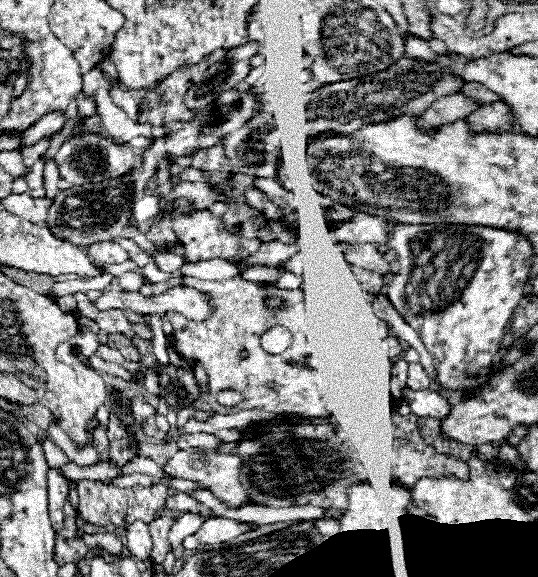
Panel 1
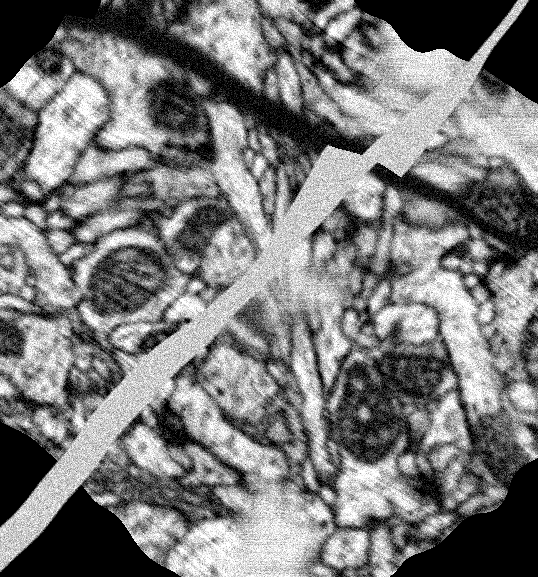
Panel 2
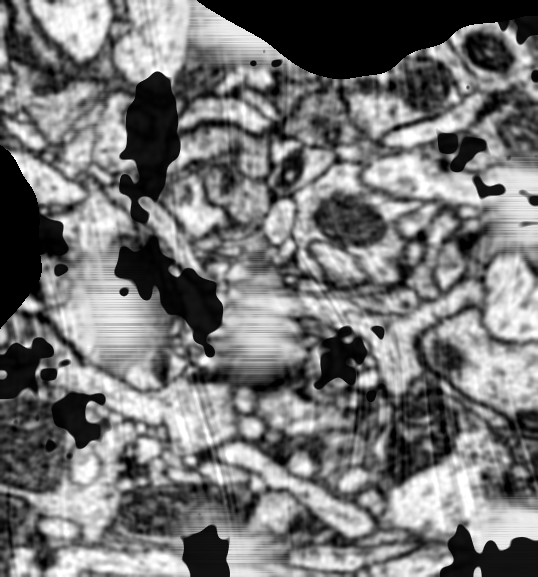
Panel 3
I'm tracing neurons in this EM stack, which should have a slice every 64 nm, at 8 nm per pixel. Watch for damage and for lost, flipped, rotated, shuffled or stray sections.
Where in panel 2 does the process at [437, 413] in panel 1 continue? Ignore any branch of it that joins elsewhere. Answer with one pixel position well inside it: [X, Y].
[289, 78]

